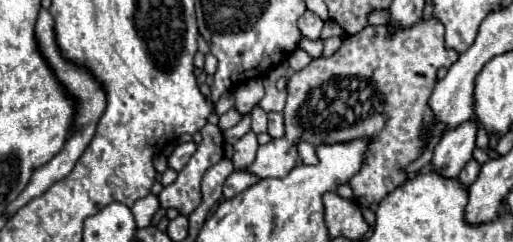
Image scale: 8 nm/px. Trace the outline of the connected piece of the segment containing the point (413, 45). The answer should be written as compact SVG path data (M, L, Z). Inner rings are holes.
M430 18L426 22L418 22L416 26L390 32L388 26L366 26L360 34L346 36L342 40L340 50L332 58L316 58L304 70L294 72L288 80L288 100L284 108L284 126L286 134L278 140L272 140L266 146L258 148L258 156L252 166L246 166L246 172L252 172L258 178L282 178L286 176L296 164L300 164L296 144L310 142L310 144L334 144L334 142L350 142L356 138L372 138L366 160L360 172L350 180L350 188L354 190L354 200L360 206L370 206L380 202L386 194L396 190L400 184L406 182L406 174L402 172L404 166L414 162L424 150L424 130L434 120L434 114L428 106L430 92L436 84L438 68L450 68L458 58L458 52L448 50L444 46L444 26Z

